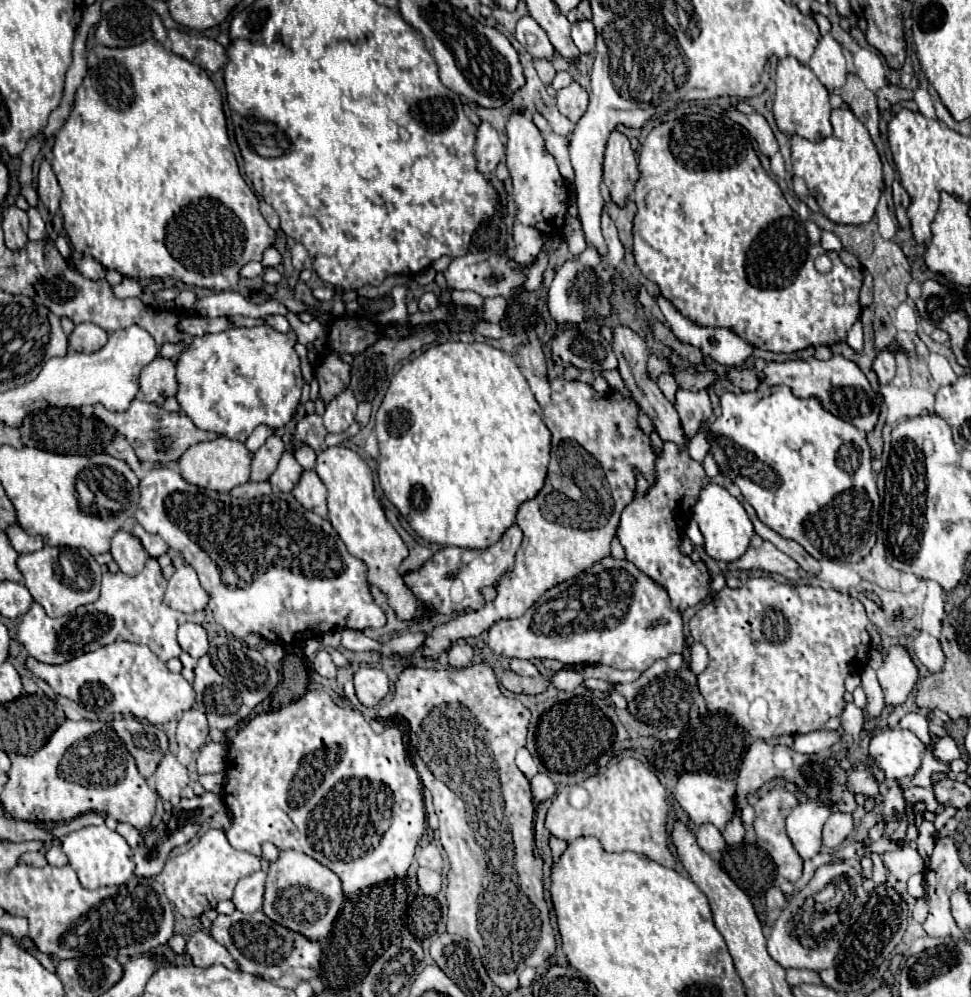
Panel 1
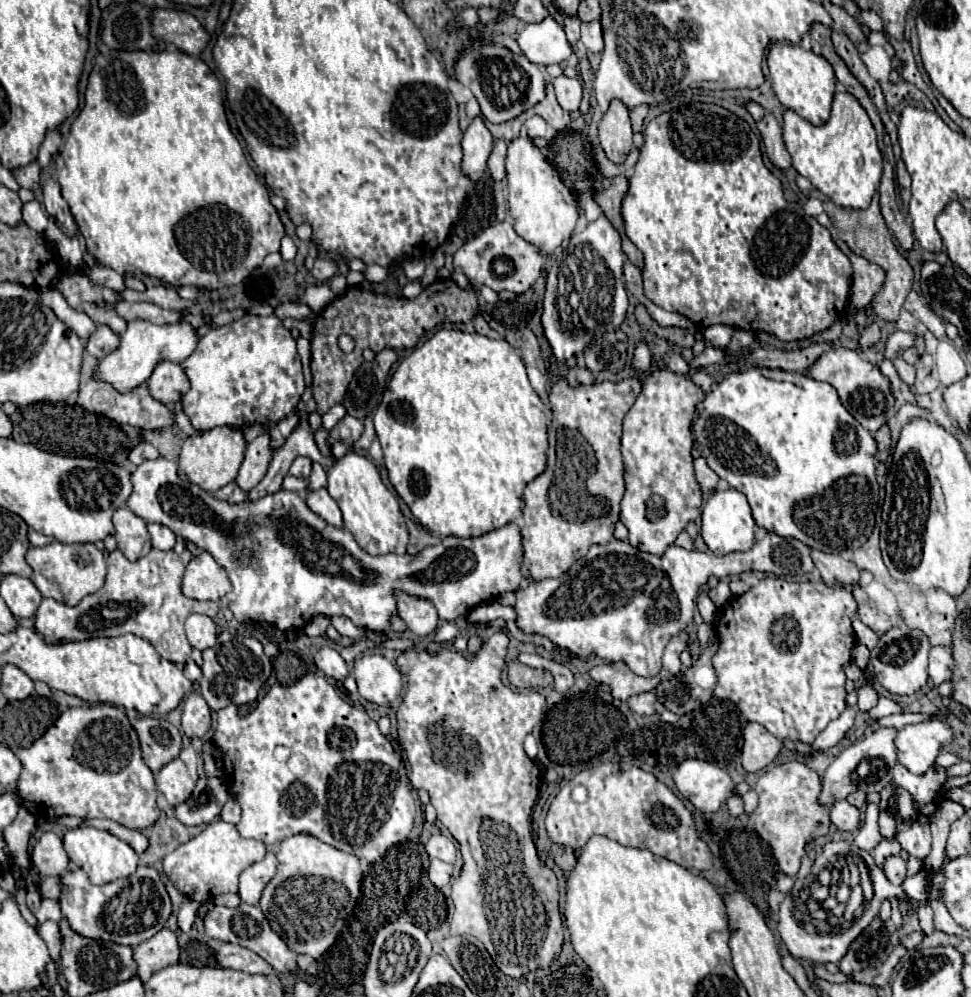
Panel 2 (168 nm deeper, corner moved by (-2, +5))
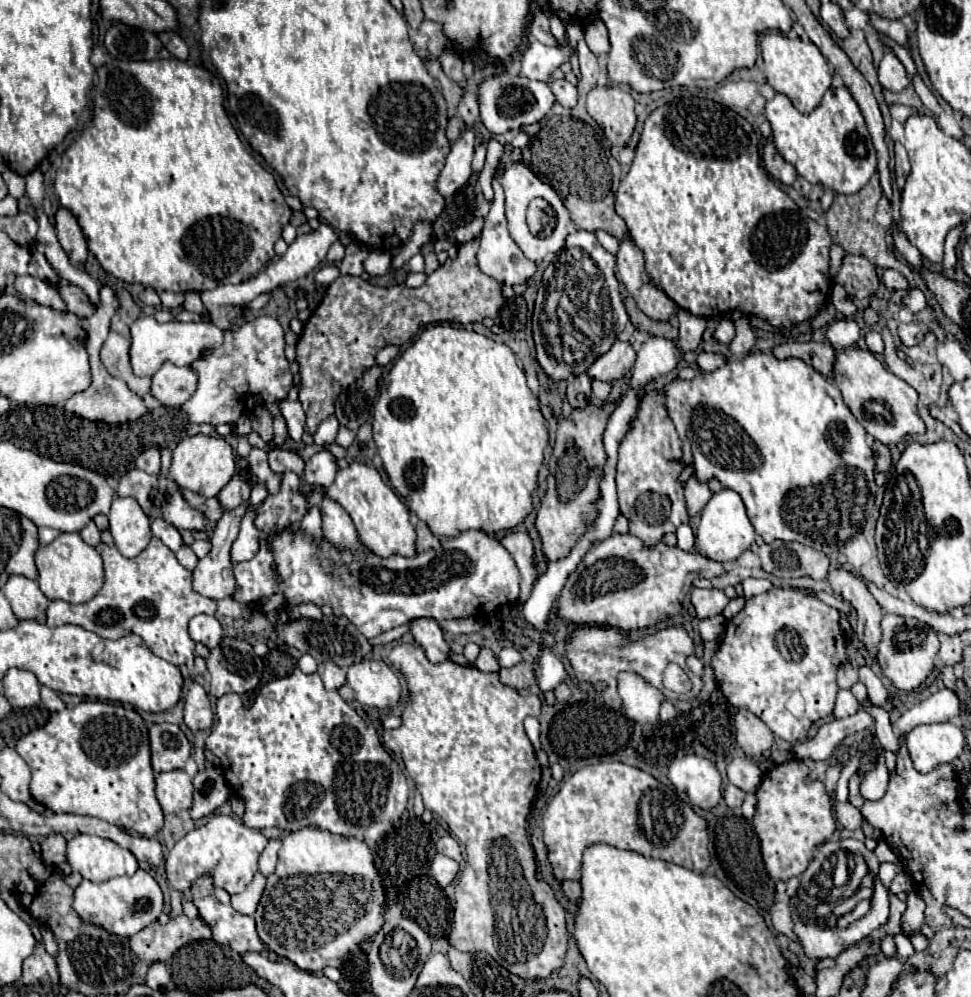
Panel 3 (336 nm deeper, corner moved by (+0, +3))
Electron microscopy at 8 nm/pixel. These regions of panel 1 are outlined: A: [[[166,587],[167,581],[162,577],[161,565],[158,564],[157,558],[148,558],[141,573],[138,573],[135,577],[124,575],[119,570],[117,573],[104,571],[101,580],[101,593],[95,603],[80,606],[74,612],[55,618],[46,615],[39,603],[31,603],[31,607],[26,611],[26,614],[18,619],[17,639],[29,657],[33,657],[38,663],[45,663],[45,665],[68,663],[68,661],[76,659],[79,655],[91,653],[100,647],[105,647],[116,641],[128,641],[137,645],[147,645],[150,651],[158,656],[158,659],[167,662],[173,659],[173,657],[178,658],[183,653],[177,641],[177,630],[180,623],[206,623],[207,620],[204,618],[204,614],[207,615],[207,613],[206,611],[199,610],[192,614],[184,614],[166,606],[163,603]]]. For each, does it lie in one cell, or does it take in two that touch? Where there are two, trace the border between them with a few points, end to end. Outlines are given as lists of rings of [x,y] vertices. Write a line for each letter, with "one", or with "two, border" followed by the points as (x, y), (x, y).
A: one

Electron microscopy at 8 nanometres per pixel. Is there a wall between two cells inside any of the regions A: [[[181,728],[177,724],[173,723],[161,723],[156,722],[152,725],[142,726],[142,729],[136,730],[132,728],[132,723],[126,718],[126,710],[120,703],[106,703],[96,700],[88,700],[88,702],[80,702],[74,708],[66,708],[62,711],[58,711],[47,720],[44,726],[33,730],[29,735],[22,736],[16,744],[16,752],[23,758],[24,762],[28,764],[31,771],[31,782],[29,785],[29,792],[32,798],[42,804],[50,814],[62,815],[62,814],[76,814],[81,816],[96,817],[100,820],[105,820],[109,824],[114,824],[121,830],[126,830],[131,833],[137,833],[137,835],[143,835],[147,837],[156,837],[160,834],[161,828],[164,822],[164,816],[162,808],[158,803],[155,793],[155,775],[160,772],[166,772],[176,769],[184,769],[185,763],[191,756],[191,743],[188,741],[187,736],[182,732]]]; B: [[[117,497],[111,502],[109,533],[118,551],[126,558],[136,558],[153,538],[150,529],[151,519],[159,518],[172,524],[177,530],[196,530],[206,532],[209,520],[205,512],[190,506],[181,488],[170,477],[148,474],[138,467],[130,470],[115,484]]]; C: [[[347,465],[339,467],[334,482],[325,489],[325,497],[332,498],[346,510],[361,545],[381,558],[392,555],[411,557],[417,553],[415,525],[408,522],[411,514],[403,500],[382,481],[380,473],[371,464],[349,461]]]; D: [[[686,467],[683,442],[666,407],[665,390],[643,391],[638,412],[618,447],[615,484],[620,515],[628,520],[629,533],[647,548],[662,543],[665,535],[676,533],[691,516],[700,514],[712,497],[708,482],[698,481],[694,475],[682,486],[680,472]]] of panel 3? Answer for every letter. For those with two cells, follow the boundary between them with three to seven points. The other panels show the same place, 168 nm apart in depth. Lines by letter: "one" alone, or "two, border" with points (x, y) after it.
A: two, border (148, 726), (146, 731), (150, 764), (156, 773)
B: two, border (117, 497), (132, 497), (151, 518)
C: one
D: two, border (684, 486), (683, 496), (690, 517)

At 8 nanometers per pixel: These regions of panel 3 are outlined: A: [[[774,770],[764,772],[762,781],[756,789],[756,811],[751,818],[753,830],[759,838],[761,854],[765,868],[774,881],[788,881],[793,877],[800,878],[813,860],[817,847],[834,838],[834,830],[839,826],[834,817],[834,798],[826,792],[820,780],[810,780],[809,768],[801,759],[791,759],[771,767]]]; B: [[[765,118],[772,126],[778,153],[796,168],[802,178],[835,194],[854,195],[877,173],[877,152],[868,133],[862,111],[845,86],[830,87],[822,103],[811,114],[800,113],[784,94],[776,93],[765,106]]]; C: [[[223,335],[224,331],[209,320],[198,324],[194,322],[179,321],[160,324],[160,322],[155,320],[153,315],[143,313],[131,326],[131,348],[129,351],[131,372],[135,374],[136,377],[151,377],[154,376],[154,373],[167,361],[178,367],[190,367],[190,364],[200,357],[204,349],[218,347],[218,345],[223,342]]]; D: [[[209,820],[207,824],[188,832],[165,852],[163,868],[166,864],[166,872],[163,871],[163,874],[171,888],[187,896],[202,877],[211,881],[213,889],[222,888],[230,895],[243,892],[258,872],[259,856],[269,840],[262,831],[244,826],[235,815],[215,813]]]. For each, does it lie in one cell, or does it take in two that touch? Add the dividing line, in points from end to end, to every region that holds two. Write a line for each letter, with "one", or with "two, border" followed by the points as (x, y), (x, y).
A: one
B: one
C: one
D: one

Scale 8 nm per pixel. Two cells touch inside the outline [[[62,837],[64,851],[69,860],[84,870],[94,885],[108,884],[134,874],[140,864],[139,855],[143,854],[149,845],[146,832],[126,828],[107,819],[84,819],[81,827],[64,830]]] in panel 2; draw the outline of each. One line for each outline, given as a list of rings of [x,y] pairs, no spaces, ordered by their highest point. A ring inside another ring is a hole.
[[[96,818],[84,819],[81,827],[88,826],[110,831],[112,835],[116,835],[117,838],[121,838],[123,839],[123,842],[128,843],[138,855],[143,854],[144,851],[148,848],[149,837],[148,834],[146,834],[144,831],[126,828],[126,826],[118,824],[118,822],[110,821],[107,819]]]
[[[79,827],[62,832],[63,847],[71,862],[88,875],[91,884],[104,885],[118,879],[128,878],[139,866],[139,855],[123,839],[110,831],[94,827]]]

